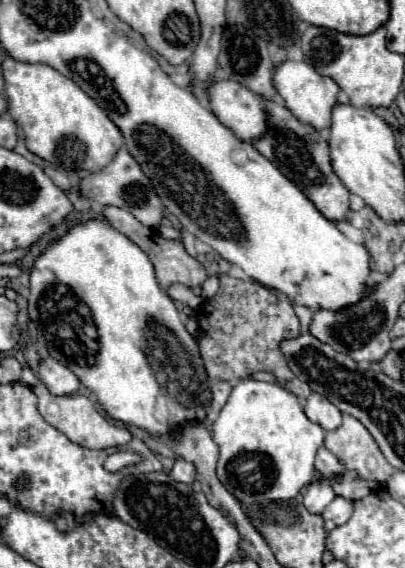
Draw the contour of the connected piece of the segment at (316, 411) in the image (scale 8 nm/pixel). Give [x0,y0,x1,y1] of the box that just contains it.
[304,392,342,430]

